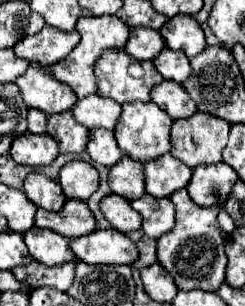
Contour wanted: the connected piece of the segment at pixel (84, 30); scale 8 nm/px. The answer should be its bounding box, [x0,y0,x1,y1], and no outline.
[50,16,130,98]

